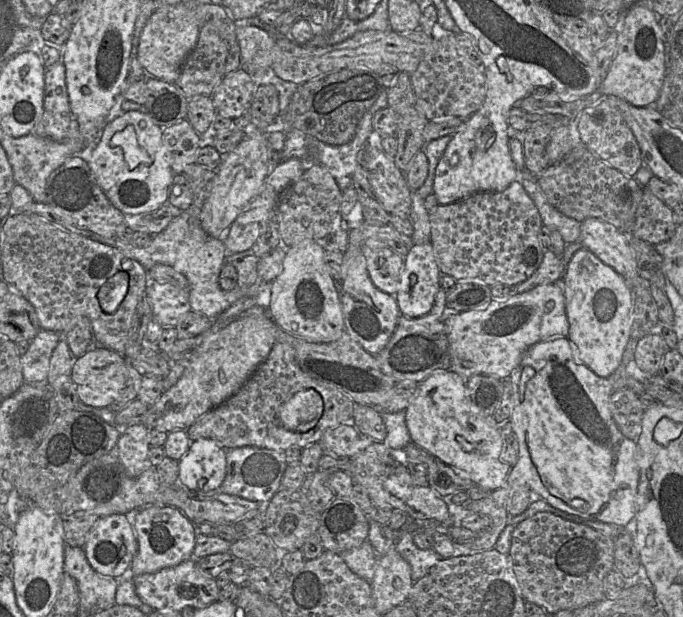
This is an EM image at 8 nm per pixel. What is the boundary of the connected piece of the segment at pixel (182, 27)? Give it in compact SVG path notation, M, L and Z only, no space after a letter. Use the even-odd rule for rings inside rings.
M184 3L156 9L139 38L137 49L139 63L150 77L175 83L185 58L196 46L199 29L200 24L193 11Z

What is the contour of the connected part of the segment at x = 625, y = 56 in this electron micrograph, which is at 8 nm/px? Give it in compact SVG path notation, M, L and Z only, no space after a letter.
M645 3L628 9L618 34L616 56L597 91L584 96L584 101L600 103L607 96L616 96L635 107L654 108L663 82L664 43L658 15Z

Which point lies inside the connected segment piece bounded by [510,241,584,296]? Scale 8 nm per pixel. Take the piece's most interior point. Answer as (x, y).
(552, 267)

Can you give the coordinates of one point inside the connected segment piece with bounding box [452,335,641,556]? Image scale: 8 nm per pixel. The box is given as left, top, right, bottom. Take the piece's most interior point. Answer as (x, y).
(571, 452)

